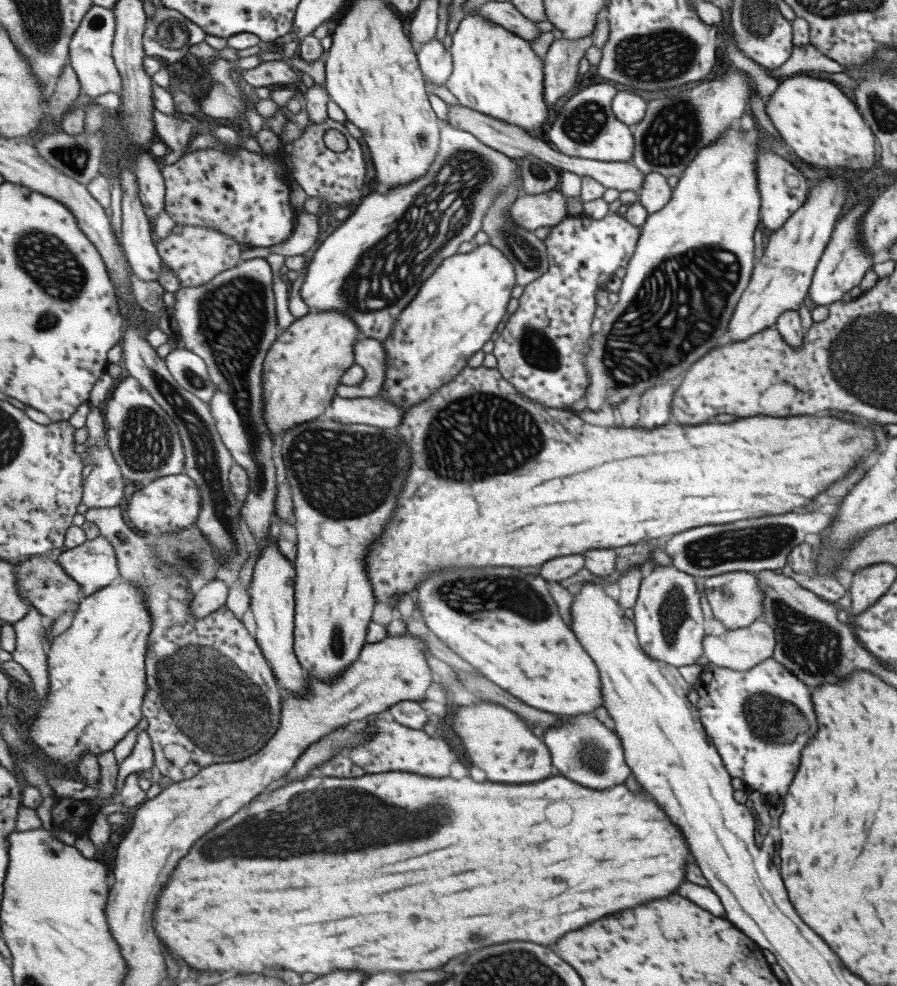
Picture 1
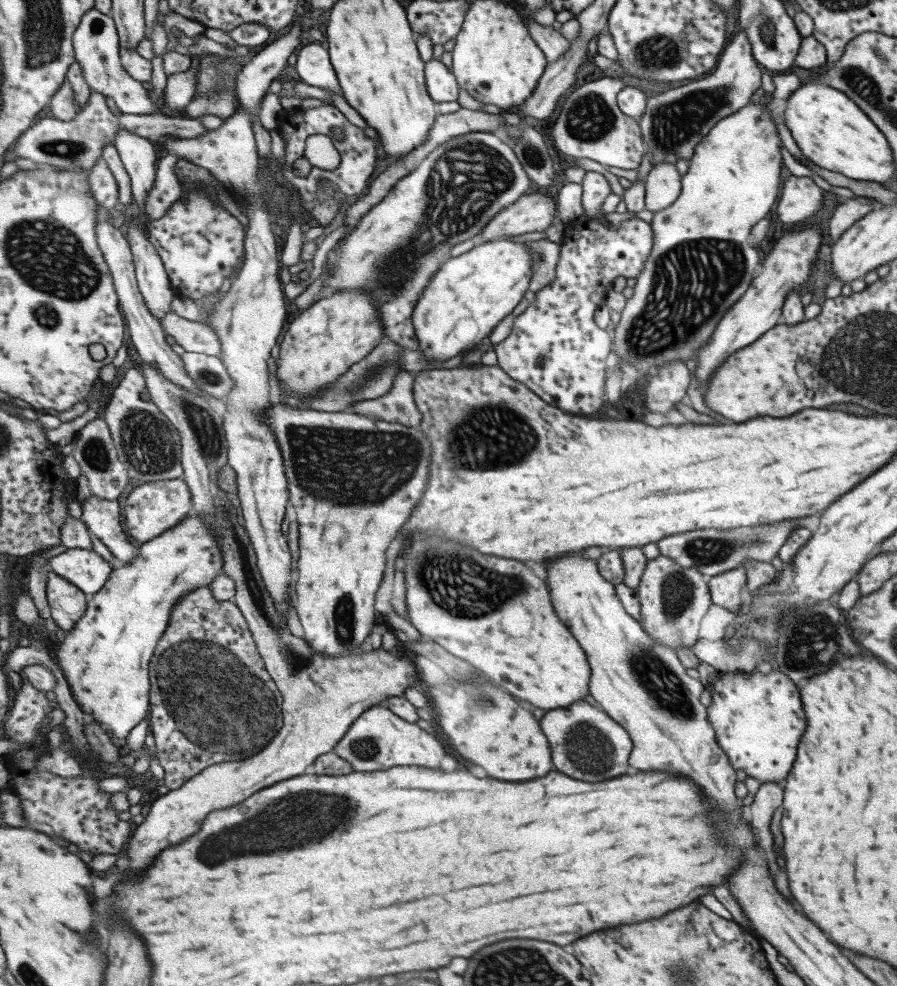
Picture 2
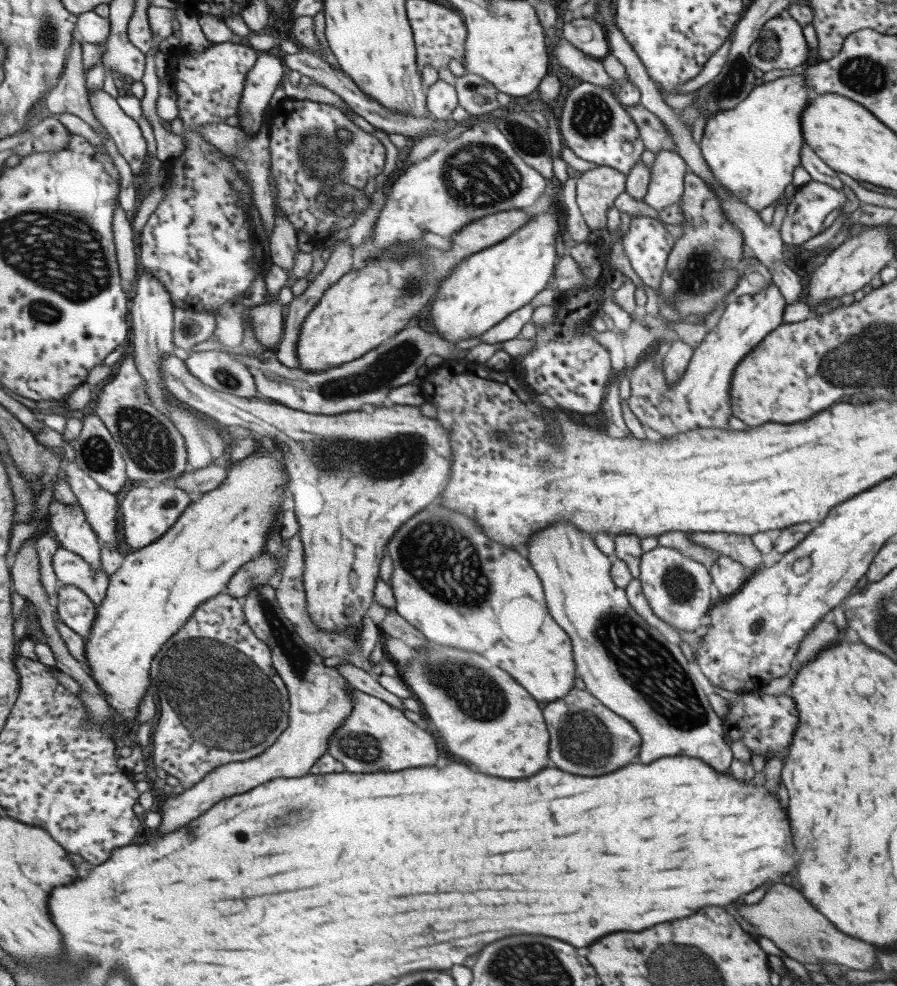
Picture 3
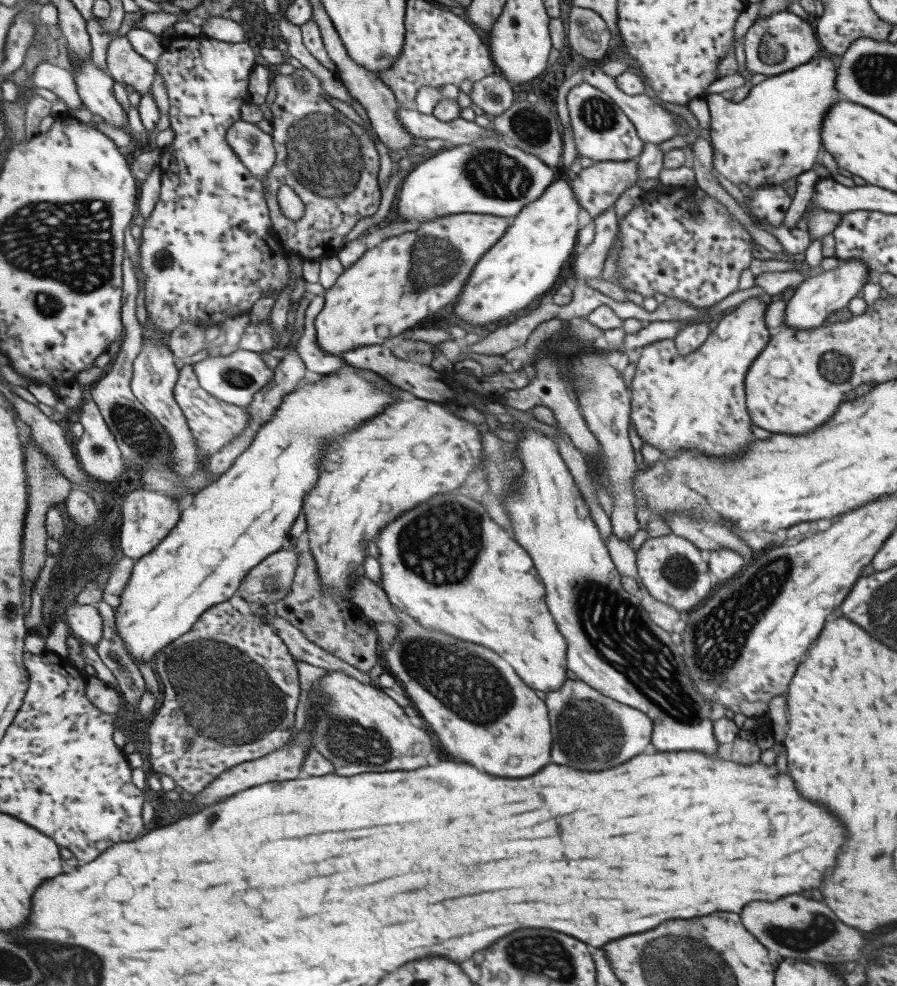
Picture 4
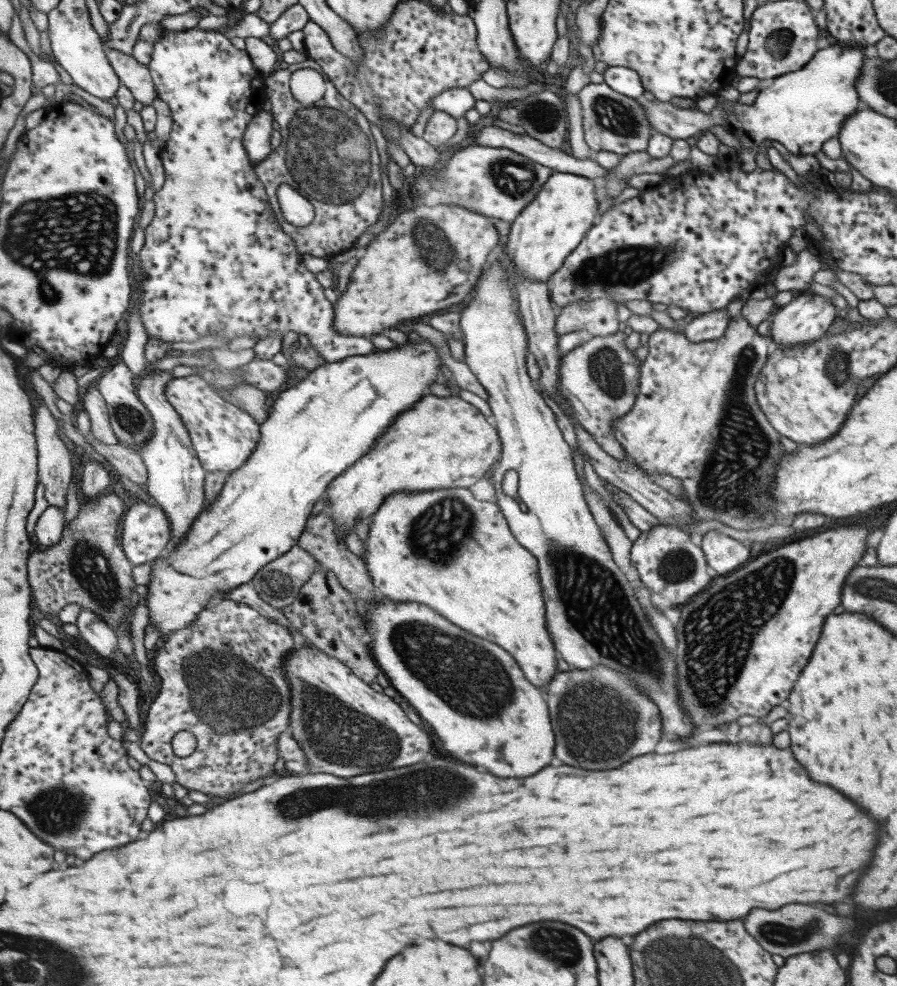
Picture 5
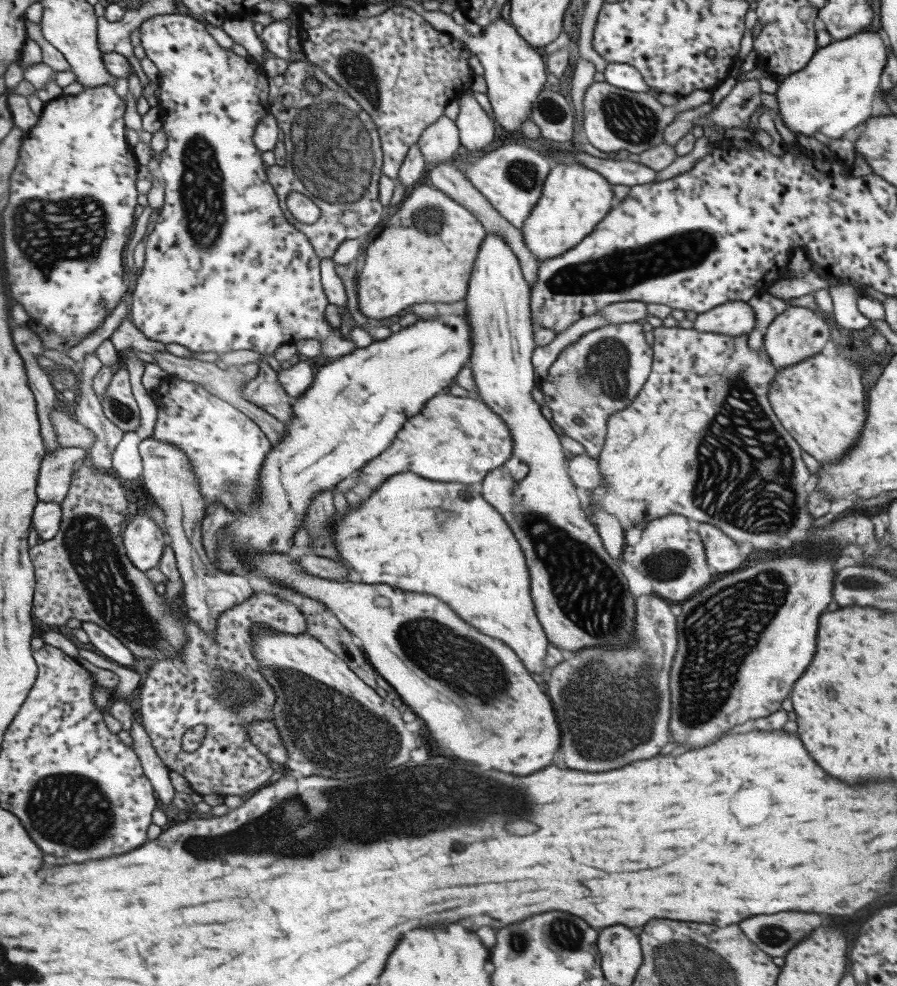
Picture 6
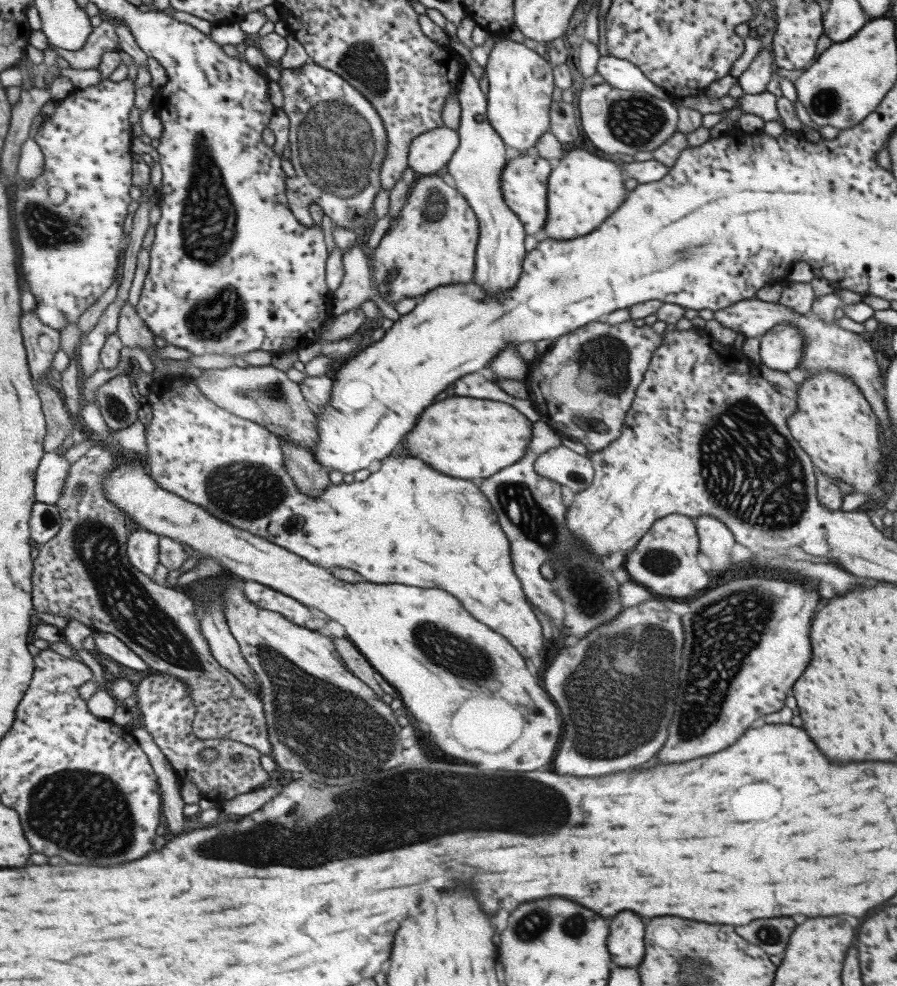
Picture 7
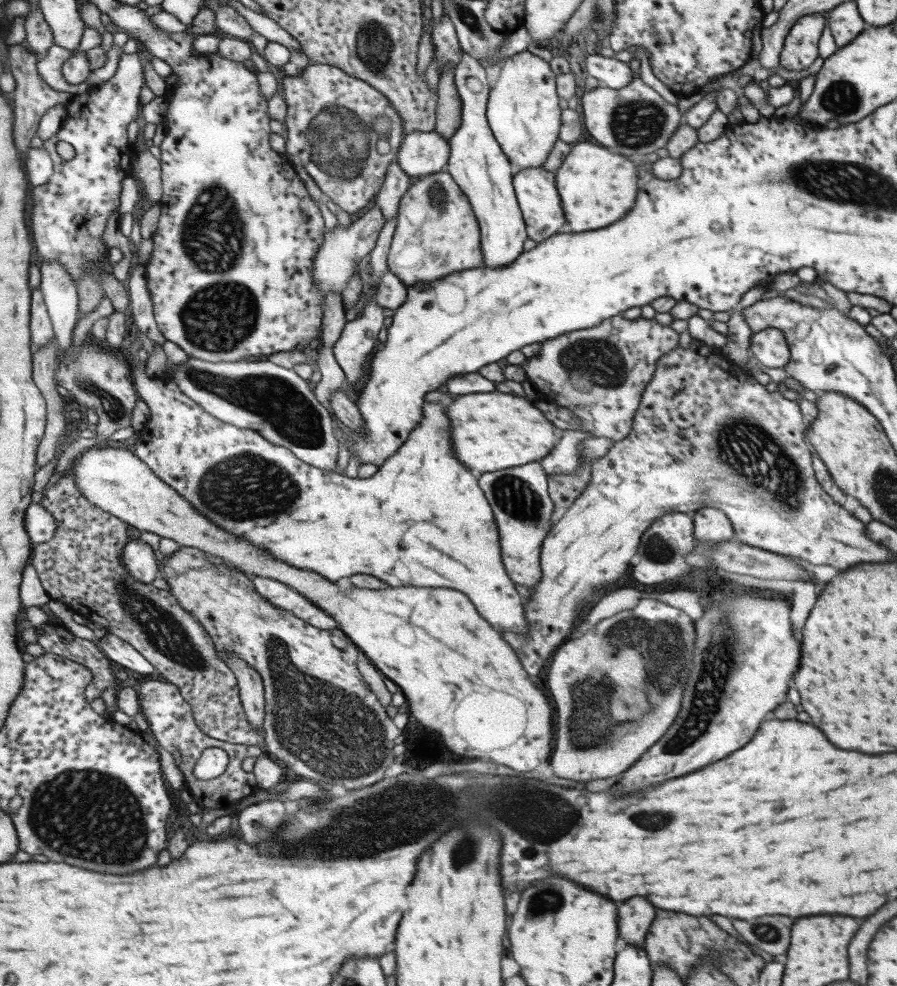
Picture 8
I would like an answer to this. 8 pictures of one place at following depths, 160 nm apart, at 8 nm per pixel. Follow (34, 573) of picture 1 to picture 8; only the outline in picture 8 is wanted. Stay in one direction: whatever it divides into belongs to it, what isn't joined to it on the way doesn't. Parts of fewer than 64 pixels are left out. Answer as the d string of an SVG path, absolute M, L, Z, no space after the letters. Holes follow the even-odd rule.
M107 633L99 640L99 646L117 667L130 669L141 675L153 675L156 672L155 666L151 664L150 660L147 660L133 645L128 644L121 637Z

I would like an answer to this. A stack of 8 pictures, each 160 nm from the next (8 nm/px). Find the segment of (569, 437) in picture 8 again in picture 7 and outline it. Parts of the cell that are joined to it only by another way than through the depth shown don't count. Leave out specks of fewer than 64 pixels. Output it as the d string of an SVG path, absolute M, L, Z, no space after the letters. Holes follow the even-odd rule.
M559 445L540 454L533 470L541 476L570 488L573 493L583 490L591 481L593 467L585 455L579 455Z

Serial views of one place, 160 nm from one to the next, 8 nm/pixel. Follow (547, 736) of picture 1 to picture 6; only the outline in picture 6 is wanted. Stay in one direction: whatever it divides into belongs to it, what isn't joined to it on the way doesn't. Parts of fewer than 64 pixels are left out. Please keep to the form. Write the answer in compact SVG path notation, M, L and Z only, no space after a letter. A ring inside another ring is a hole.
M650 593L634 598L635 636L633 644L623 648L585 648L565 655L563 662L549 672L546 682L551 704L555 704L555 722L561 732L561 754L569 770L603 772L621 768L635 760L647 760L659 754L667 744L667 720L669 720L669 666L675 656L675 616L669 611L670 602L655 598Z

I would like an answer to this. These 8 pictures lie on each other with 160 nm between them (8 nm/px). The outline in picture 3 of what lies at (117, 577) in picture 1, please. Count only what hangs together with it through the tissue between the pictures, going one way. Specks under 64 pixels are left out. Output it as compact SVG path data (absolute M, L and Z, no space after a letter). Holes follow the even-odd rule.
M63 547L54 554L53 562L61 582L83 589L96 605L103 604L110 585L105 570L94 570L80 554Z

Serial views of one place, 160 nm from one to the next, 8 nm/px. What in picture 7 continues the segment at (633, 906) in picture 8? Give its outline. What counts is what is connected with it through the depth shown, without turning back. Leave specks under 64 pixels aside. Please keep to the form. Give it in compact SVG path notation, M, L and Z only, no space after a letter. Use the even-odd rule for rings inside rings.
M619 912L609 922L606 938L611 966L637 967L644 955L643 922L633 912Z

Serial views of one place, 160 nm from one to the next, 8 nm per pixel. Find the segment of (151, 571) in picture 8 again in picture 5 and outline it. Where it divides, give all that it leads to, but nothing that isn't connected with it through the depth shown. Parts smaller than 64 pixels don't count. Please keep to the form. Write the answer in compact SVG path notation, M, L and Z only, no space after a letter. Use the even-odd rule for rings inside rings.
M142 500L133 503L124 516L123 521L123 550L127 558L137 566L141 564L154 563L159 559L167 545L172 544L173 532L167 513L159 506L150 506Z

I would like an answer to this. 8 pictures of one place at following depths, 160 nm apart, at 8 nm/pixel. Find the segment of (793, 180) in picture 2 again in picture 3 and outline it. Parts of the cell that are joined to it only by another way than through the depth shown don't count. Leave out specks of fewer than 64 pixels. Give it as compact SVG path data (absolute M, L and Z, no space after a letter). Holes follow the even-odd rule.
M810 180L804 186L795 189L789 202L785 202L785 216L779 228L780 239L789 245L800 245L813 238L820 232L819 228L825 216L832 210L841 208L843 204L845 204L845 196L842 192L837 192L827 184Z

